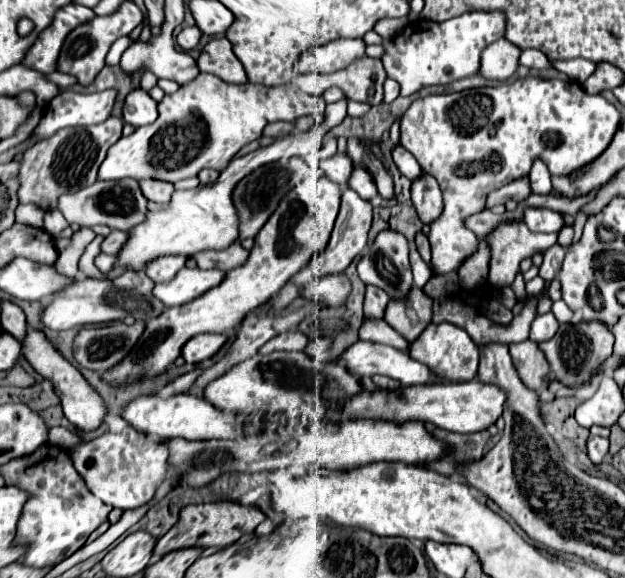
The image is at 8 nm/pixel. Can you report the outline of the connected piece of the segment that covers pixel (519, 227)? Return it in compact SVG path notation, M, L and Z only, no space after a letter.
M510 221L510 225L500 225L490 233L488 243L492 249L492 259L490 259L490 283L494 287L504 287L512 285L514 277L520 271L520 261L526 257L532 257L534 253L544 253L548 247L557 243L558 233L542 234L531 232L526 224L521 221Z

